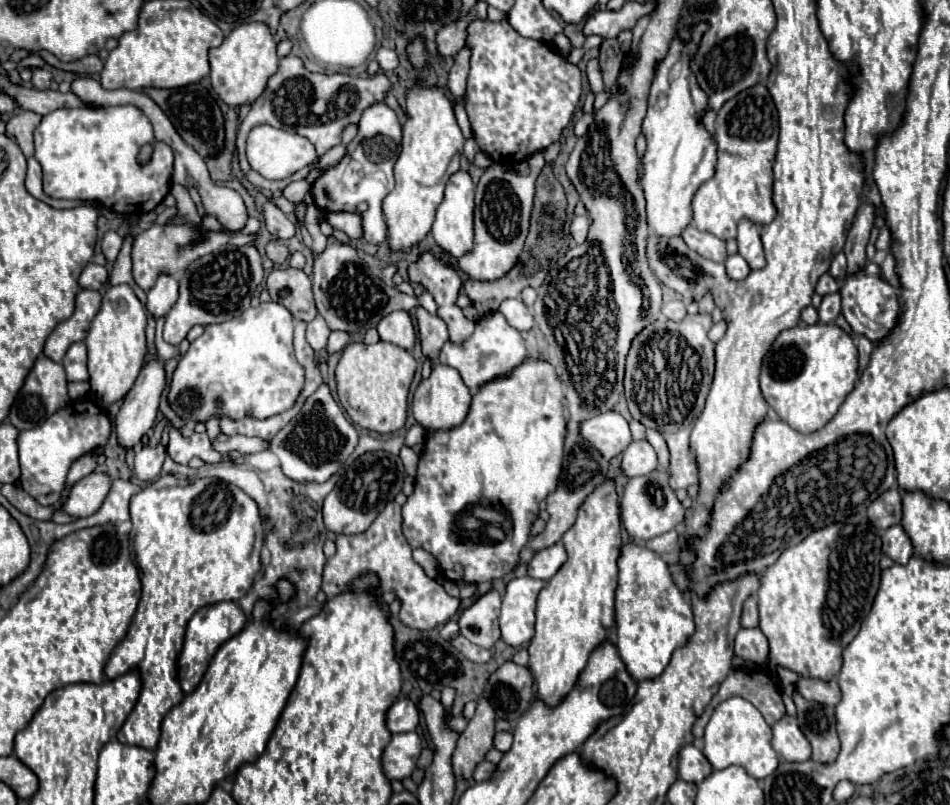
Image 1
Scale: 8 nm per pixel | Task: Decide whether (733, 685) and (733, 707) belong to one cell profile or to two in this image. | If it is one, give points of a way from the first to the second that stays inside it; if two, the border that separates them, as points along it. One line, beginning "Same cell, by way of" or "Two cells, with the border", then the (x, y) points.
Two cells, with the border (704, 734), (714, 710), (724, 700), (732, 698), (732, 696), (740, 696), (740, 698), (748, 700), (750, 704), (758, 708), (769, 725)

